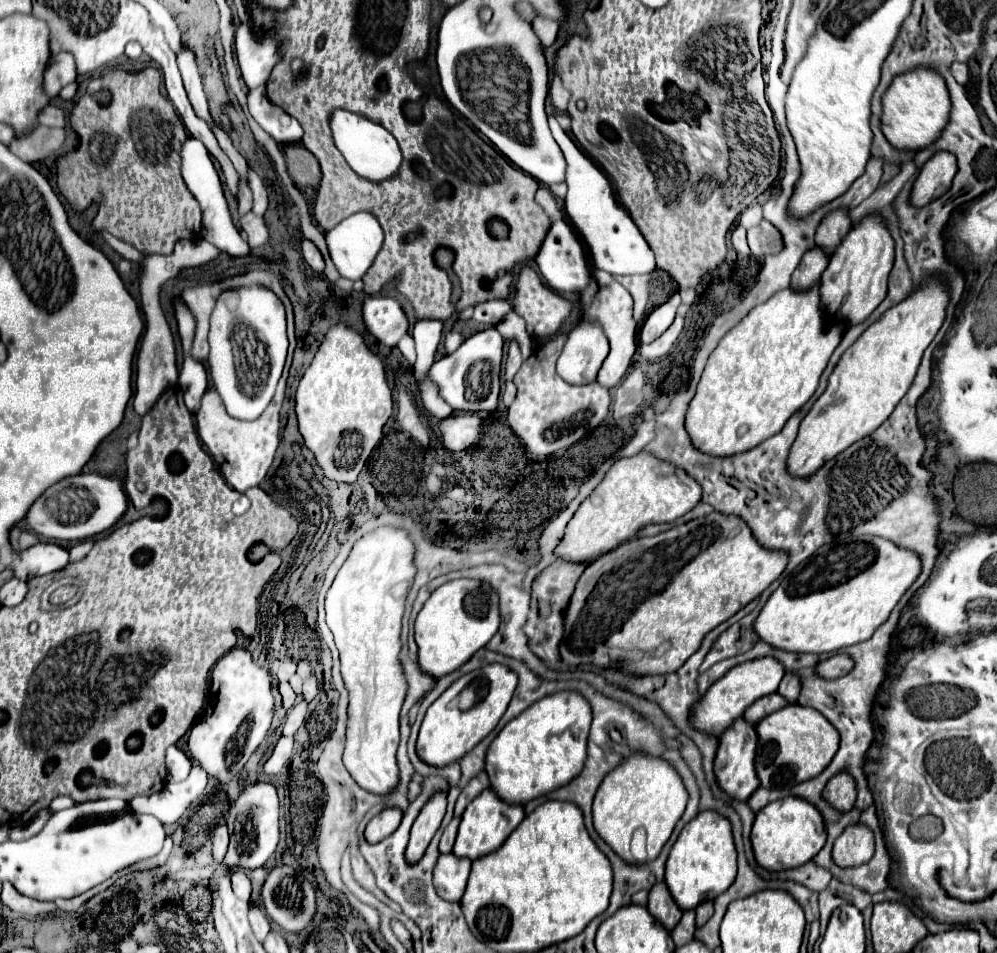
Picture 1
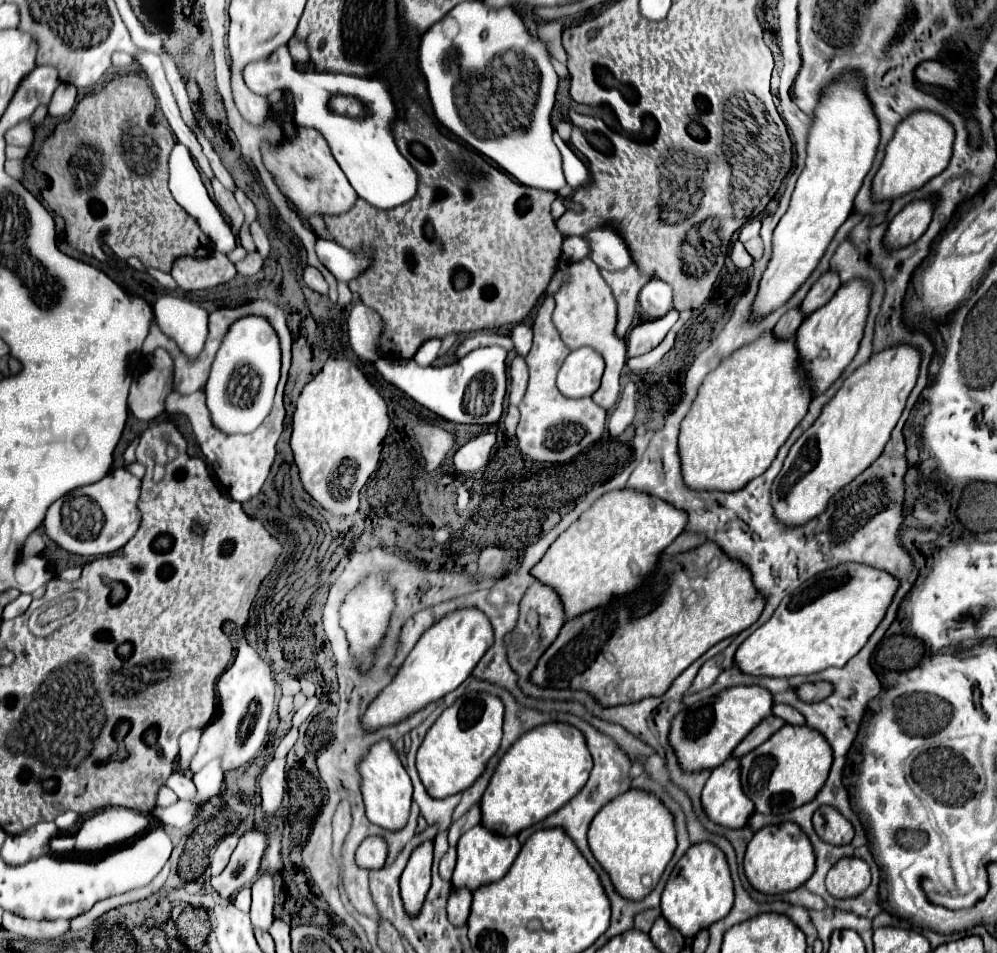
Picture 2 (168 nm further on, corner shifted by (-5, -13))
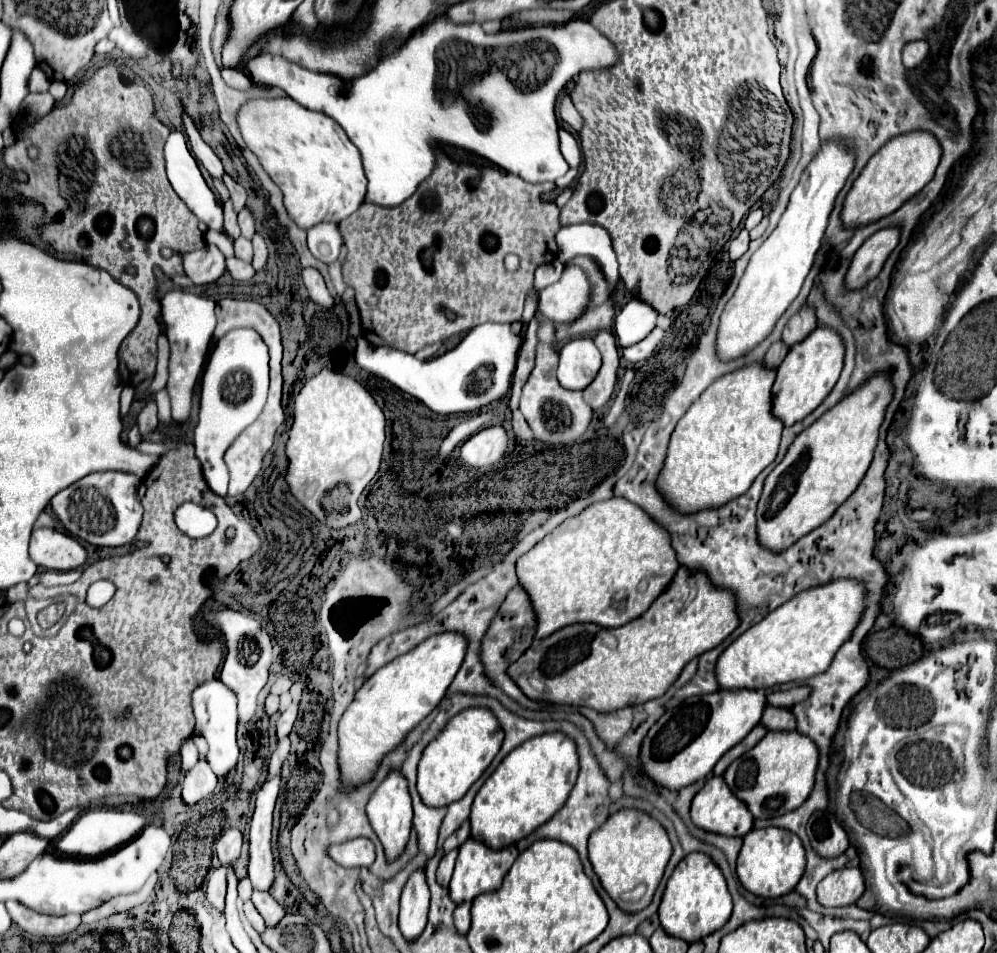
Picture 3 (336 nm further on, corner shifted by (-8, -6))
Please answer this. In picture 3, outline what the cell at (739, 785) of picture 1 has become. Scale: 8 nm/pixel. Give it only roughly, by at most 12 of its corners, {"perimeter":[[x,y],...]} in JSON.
{"perimeter":[[723,778],[695,794],[691,822],[705,832],[743,838],[747,806]]}

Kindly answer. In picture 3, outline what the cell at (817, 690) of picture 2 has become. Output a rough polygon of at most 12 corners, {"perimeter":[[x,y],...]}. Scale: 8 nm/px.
{"perimeter":[[807,686],[767,692],[767,706],[793,706],[809,696]]}

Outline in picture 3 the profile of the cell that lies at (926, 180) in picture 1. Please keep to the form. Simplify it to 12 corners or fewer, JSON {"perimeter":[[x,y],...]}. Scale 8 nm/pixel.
{"perimeter":[[897,228],[875,232],[853,254],[847,290],[877,278],[899,242]]}

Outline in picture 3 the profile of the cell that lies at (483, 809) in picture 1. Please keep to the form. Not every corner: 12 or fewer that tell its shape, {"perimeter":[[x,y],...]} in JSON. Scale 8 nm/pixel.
{"perimeter":[[459,848],[449,898],[473,902],[501,886],[517,848]]}

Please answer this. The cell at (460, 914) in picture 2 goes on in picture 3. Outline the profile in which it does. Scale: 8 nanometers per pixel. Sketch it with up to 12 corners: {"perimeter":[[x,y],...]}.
{"perimeter":[[471,902],[455,908],[455,928],[459,934],[469,932]]}

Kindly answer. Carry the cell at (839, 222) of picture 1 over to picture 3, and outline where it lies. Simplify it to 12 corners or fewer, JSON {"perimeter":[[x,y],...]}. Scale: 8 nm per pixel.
{"perimeter":[[803,306],[785,326],[791,348],[815,330],[815,312]]}

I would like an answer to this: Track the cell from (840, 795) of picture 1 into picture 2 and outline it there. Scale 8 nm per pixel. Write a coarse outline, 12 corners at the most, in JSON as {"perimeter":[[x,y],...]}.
{"perimeter":[[822,805],[814,829],[834,845],[850,843],[852,823],[838,809]]}

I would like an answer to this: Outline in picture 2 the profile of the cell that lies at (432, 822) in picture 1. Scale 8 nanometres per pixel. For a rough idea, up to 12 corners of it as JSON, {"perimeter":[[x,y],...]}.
{"perimeter":[[432,839],[414,849],[400,879],[408,913],[430,889]]}

